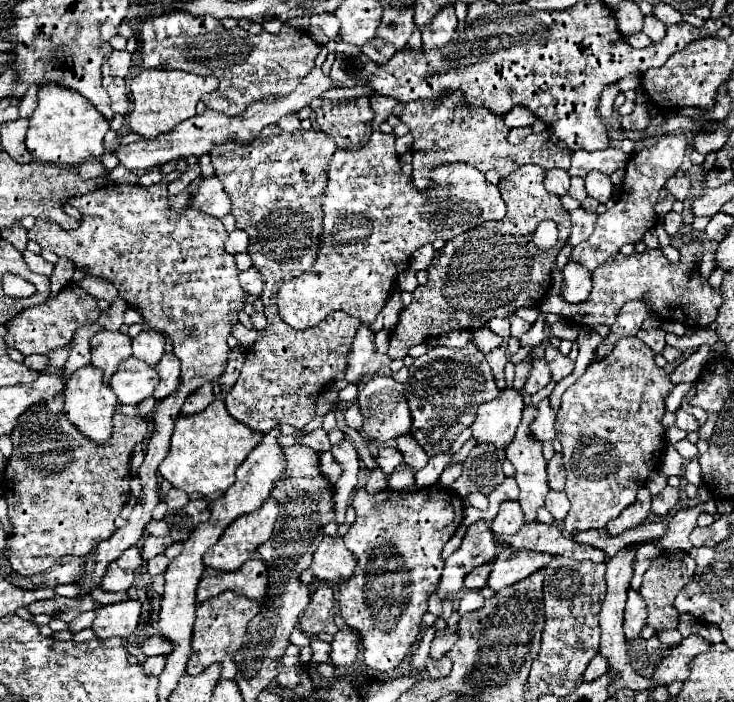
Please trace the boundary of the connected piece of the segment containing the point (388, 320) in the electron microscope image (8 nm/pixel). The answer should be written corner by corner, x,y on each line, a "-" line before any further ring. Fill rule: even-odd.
397,291
397,293
393,293
391,295
391,299
387,301
387,305
383,307
383,317
385,317
385,325
383,325
383,329
385,331
391,331
397,323
399,323
399,313
403,311
403,301
401,301
401,293

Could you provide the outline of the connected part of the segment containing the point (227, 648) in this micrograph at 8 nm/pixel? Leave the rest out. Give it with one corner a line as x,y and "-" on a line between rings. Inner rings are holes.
225,591
197,607
197,617
193,625
193,639
191,639
191,657
187,663
187,673
197,675
207,665
215,661
223,661
225,655
235,655
241,649
243,637
247,635
247,623
259,615
261,603
247,599
241,593

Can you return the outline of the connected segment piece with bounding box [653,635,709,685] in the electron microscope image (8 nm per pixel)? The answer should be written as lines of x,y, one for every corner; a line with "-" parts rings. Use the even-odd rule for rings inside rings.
689,635
687,639
683,639
655,667
655,673
653,673
655,685
669,685
673,681
685,681
685,677
689,675
689,661
693,661
693,657
703,653
707,647
709,643
701,635

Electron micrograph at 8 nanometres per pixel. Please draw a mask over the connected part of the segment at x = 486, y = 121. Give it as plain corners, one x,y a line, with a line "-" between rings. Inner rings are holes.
461,95
445,97
437,105
429,105
427,101
411,101
399,115
401,123
405,123
415,137
413,183
417,185
417,189
425,189
429,185
431,169
455,161
465,161
483,173
489,169
497,169
503,177
527,163
539,165
545,171
553,167
569,169
571,151
557,143
553,137
545,137
545,133
531,133
529,141
523,141
521,145
511,145
507,141
509,127
503,123
501,117
489,113
487,109
461,109
457,101
461,101

